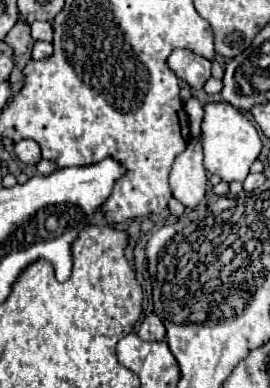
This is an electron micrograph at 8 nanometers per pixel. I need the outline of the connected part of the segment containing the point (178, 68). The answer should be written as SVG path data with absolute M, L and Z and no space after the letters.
M175 49L175 51L169 55L169 61L167 61L167 65L173 69L173 73L186 84L185 77L187 77L187 67L195 63L199 65L202 70L204 69L205 72L191 88L193 90L201 90L206 81L211 77L211 61L209 61L209 59L205 59L205 57L201 57L201 55L195 55L195 53L189 51L189 49Z

